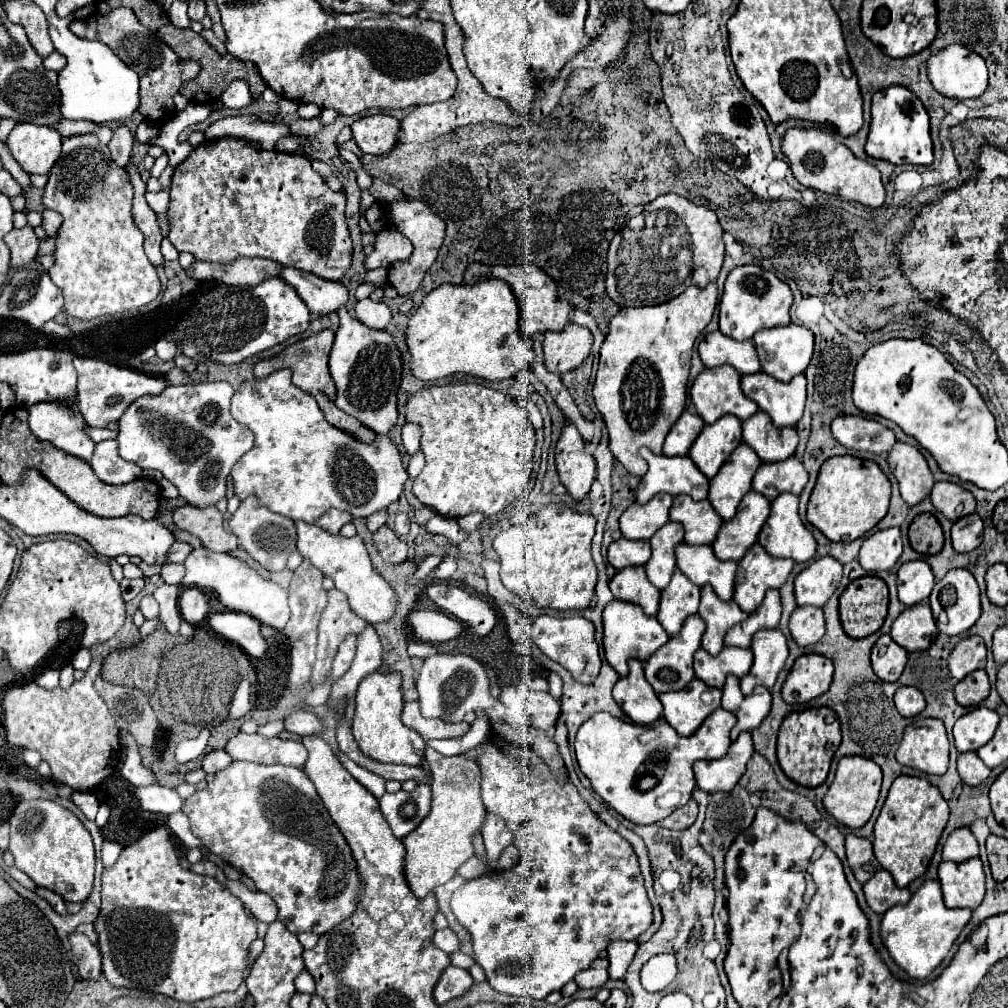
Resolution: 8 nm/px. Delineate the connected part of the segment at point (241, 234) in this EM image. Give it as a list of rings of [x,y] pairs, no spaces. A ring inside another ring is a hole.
[[[231,136],[205,140],[175,168],[169,214],[171,244],[185,248],[197,260],[231,264],[239,256],[271,258],[283,266],[307,270],[331,282],[341,282],[351,266],[353,248],[345,220],[345,194],[333,192],[311,168],[311,160],[301,154],[251,148],[251,142]]]

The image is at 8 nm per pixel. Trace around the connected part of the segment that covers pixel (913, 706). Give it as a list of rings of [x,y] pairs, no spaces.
[[[905,686],[895,692],[895,706],[903,718],[911,718],[911,716],[917,716],[919,712],[923,712],[925,698],[921,692],[917,692],[917,688]]]

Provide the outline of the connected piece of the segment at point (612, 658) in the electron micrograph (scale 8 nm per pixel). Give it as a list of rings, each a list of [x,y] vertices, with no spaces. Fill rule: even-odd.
[[[613,600],[611,604],[607,604],[609,608],[603,610],[603,626],[605,626],[605,636],[603,636],[603,650],[605,650],[605,658],[607,662],[617,670],[617,674],[621,674],[621,678],[625,678],[627,670],[627,662],[631,658],[639,660],[639,662],[647,662],[649,656],[653,656],[653,652],[657,652],[663,644],[667,644],[669,636],[667,632],[661,628],[661,624],[657,622],[657,618],[653,616],[645,616],[641,612],[641,608],[629,604],[629,602],[621,602],[621,600]]]

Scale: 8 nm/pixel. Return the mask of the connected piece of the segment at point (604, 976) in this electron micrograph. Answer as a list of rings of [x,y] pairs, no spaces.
[[[593,960],[593,964],[585,970],[581,970],[577,976],[575,976],[575,982],[579,988],[603,988],[603,984],[609,980],[609,974],[607,974],[607,966],[609,962],[607,960]]]

